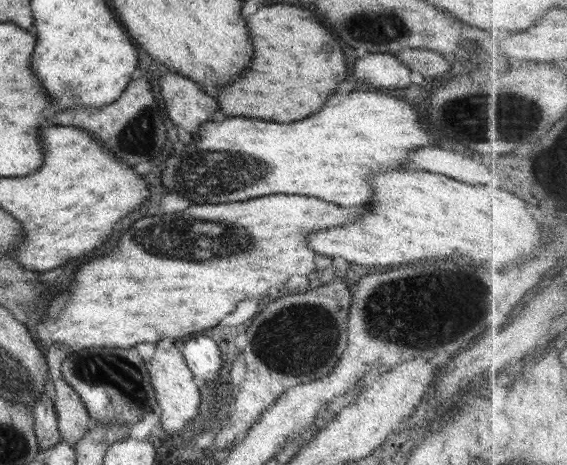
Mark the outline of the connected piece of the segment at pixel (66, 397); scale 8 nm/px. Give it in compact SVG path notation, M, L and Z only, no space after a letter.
M61 377L53 380L56 395L55 412L61 439L72 448L86 433L93 420L89 417L81 397Z

